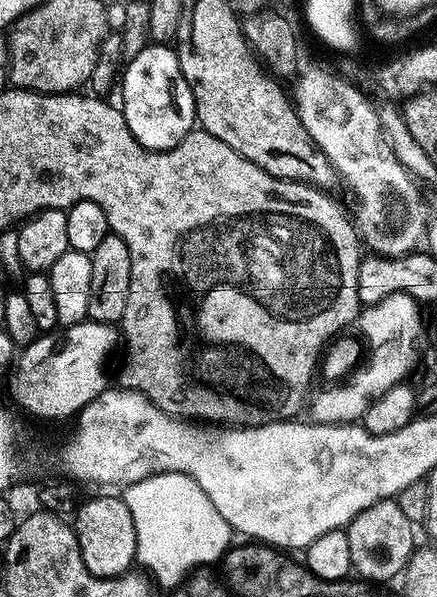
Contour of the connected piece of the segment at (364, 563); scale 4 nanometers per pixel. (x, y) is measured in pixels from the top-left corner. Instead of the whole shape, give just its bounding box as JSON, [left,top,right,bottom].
[346,499,418,581]

